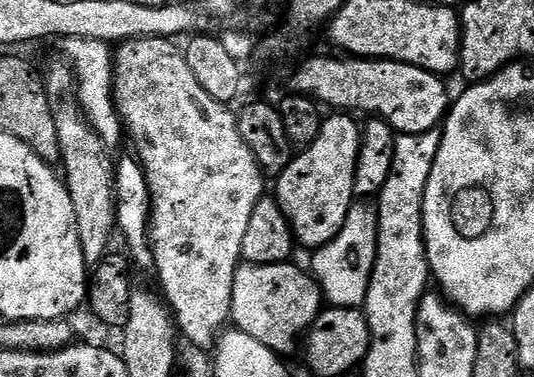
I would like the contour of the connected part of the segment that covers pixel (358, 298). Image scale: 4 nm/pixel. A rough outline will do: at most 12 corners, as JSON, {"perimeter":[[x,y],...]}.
{"perimeter":[[354,204],[313,277],[330,306],[357,309],[376,263],[378,212]]}

